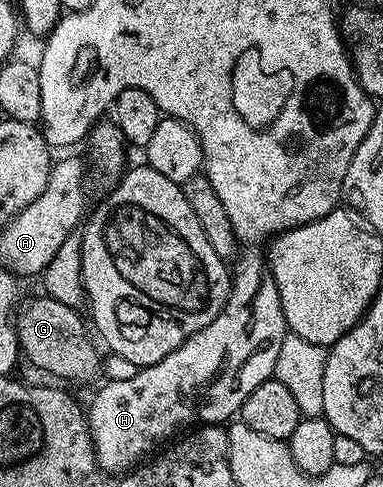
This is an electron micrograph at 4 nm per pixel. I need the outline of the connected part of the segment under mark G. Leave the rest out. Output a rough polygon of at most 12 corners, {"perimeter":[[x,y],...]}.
{"perimeter":[[45,295],[17,310],[18,347],[40,372],[99,376],[75,306]]}

